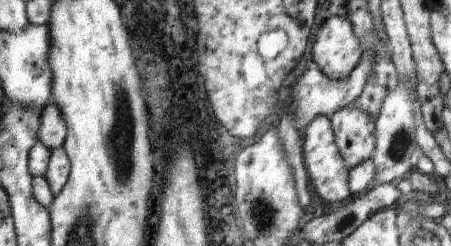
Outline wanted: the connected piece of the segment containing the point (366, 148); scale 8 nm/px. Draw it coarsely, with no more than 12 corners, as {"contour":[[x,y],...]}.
{"contour":[[351,105],[334,113],[334,142],[348,169],[373,157],[372,115]]}

